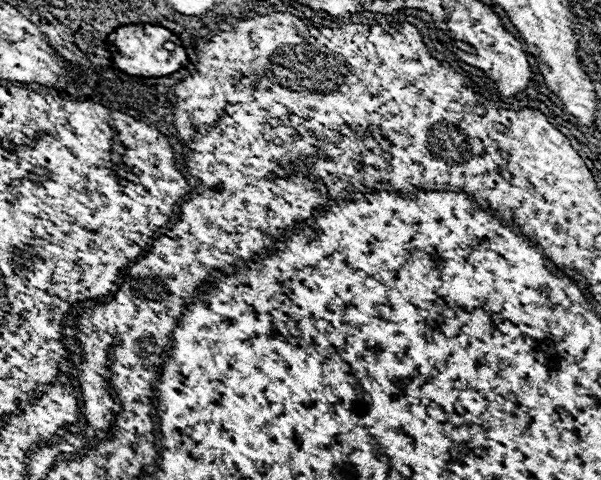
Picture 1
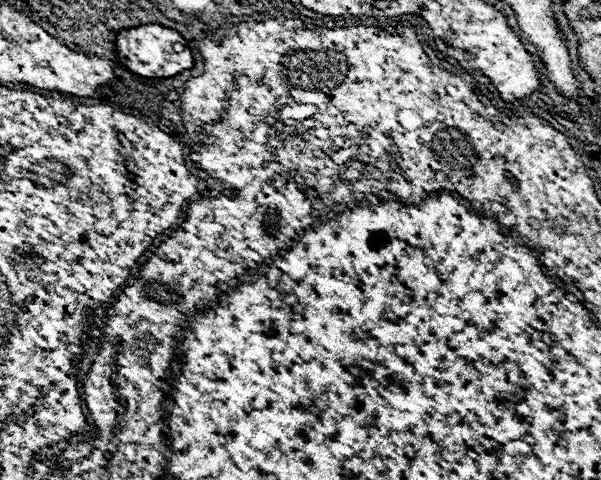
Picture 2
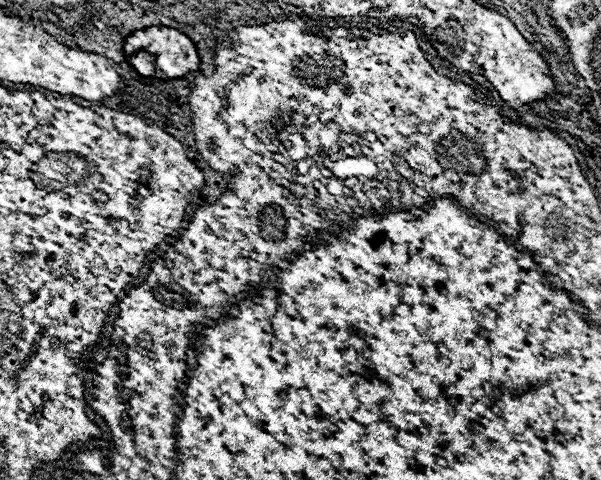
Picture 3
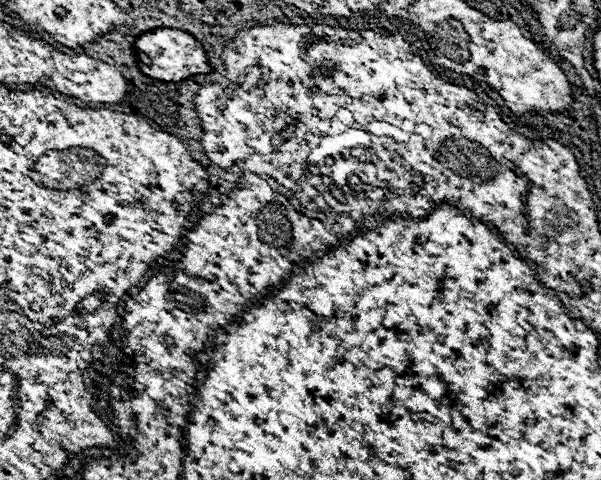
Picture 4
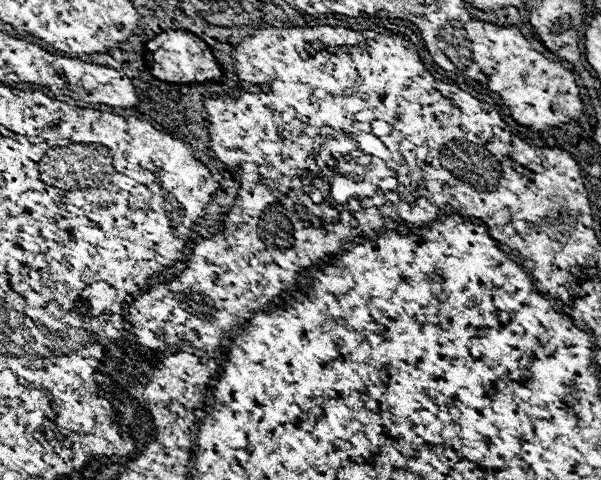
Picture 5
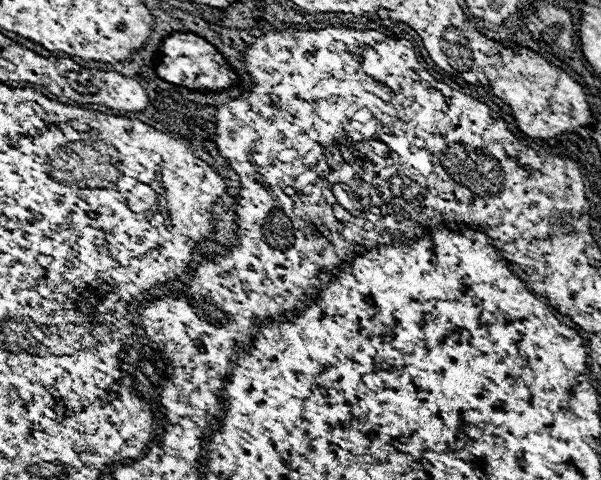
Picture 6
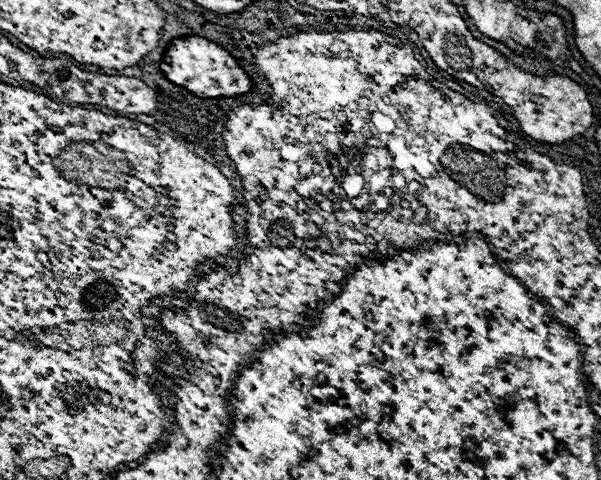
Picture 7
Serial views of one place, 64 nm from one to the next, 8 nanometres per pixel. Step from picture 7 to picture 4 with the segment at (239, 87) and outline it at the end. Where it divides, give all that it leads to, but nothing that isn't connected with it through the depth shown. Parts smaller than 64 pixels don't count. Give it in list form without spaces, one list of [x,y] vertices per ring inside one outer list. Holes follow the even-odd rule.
[[[156,28],[152,32],[146,32],[142,36],[136,38],[134,42],[134,52],[136,56],[146,56],[150,58],[148,64],[140,58],[138,64],[140,64],[140,70],[150,76],[150,78],[156,78],[156,80],[166,80],[166,82],[180,82],[188,76],[194,76],[194,74],[206,74],[210,72],[208,64],[206,64],[206,54],[200,46],[200,42],[190,36],[188,32],[182,32],[182,30],[172,30],[172,28]]]

